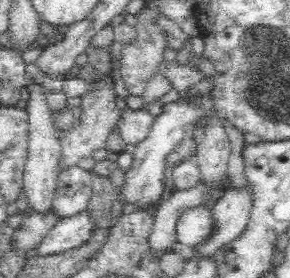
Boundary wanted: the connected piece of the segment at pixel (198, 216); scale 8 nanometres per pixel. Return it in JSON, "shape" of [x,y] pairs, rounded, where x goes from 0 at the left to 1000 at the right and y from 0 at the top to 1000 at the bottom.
{"shape":[[[693,734],[624,759],[607,802],[607,871],[672,881],[700,871],[731,831],[724,755]]]}

